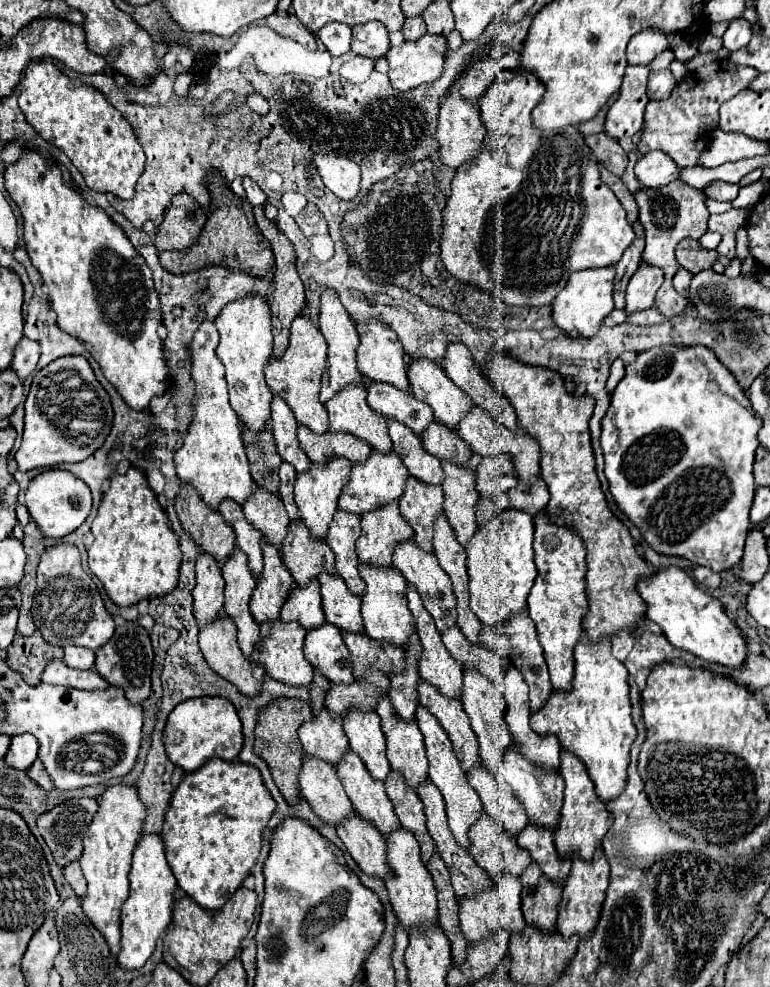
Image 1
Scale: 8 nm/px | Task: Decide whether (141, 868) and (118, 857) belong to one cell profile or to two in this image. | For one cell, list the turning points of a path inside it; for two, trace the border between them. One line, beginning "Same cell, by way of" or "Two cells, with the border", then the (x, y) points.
Two cells, with the border (120, 945), (121, 909), (129, 896), (130, 881), (128, 880), (128, 874), (131, 870), (132, 854), (142, 835)

